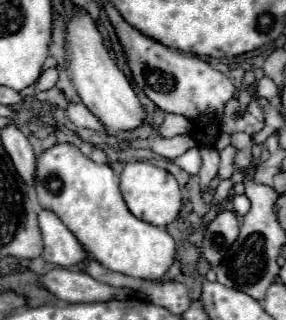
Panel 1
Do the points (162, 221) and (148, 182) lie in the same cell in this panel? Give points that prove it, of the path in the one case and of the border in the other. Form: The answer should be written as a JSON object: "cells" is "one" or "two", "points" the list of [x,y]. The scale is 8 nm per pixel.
{"cells":"one","points":[[161,196]]}

